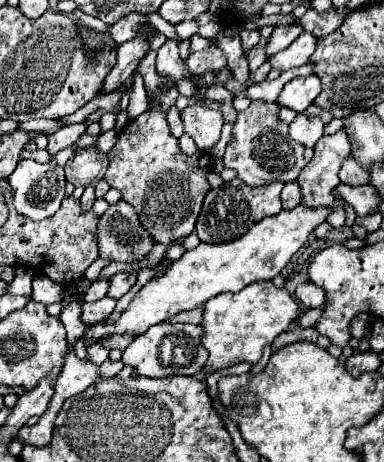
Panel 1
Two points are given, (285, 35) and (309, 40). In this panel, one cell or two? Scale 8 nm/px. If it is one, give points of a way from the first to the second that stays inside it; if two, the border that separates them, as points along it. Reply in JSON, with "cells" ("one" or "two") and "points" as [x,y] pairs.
{"cells":"two","points":[[267,57],[276,55],[278,52],[288,48],[303,31]]}

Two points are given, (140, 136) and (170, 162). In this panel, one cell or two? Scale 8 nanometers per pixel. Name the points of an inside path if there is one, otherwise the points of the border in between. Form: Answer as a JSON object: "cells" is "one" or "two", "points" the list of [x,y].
{"cells":"one","points":[[156,153]]}

